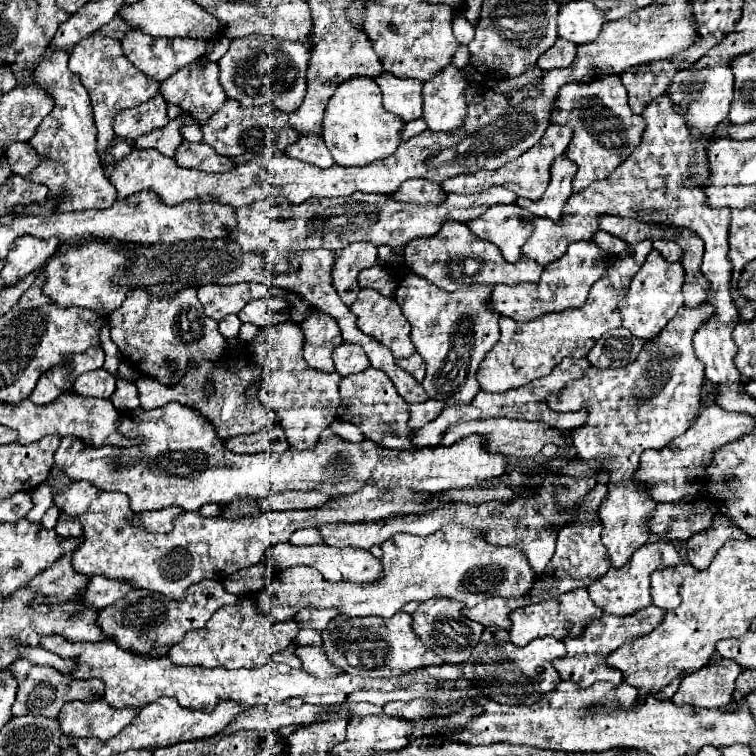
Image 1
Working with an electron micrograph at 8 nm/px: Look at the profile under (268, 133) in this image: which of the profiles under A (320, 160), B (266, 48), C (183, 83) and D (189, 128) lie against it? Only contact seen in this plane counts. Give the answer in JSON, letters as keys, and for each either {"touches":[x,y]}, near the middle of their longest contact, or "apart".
{"A":{"touches":[292,143]},"B":{"touches":[257,105]},"C":{"touches":[214,113]},"D":{"touches":[202,132]}}

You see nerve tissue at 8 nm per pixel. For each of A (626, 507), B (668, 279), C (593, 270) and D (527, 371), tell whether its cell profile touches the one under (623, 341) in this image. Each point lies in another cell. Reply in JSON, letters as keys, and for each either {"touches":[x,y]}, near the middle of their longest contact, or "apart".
{"A":{"touches":[621,367]},"B":{"touches":[633,335]},"C":"apart","D":{"touches":[595,341]}}

